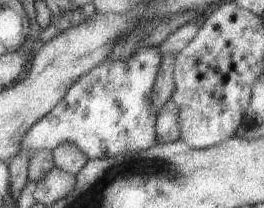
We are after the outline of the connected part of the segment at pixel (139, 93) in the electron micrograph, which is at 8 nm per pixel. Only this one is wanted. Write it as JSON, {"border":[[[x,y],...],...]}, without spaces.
{"border":[[[141,47],[127,59],[108,56],[103,63],[76,79],[55,107],[29,127],[19,141],[19,150],[52,150],[61,143],[71,143],[90,160],[156,146],[159,144],[155,133],[157,110],[151,107],[151,97],[160,61],[157,47]]]}

